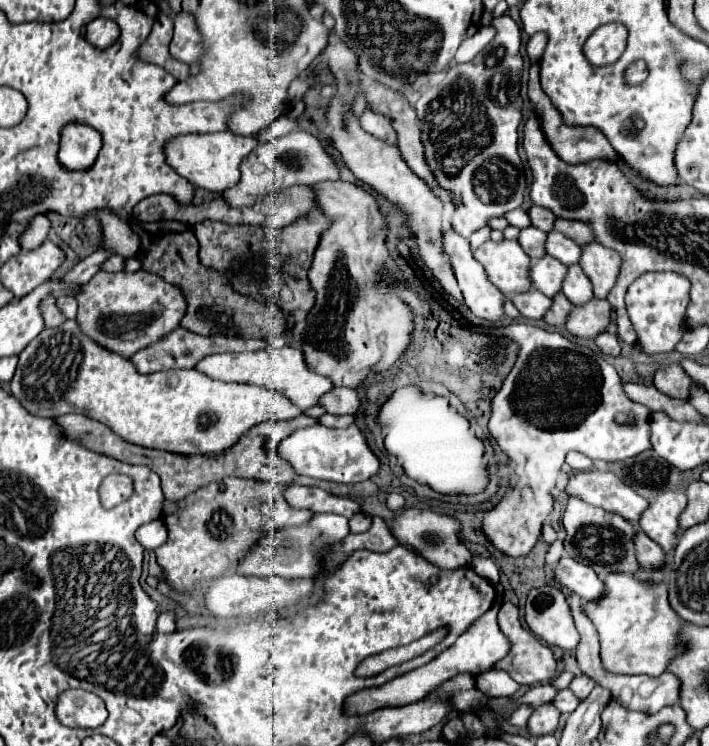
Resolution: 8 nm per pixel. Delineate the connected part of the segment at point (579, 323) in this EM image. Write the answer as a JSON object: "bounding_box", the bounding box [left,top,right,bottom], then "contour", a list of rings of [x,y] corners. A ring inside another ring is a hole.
{"bounding_box":[565,298,611,338],"contour":[[[593,298],[585,304],[571,308],[565,320],[565,328],[573,336],[595,338],[599,332],[603,332],[609,326],[609,318],[611,318],[611,304],[607,300]]]}

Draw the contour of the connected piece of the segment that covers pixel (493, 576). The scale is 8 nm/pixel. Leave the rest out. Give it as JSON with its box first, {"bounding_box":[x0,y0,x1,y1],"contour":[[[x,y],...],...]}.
{"bounding_box":[471,556,499,584],"contour":[[[473,556],[471,568],[475,568],[477,574],[483,574],[483,578],[487,578],[491,584],[497,584],[499,582],[499,568],[497,568],[497,564],[491,558]]]}

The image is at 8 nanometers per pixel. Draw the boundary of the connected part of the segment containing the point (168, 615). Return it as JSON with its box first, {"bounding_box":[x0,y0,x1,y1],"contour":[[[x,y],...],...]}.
{"bounding_box":[157,612,177,632],"contour":[[[163,612],[163,614],[159,614],[157,628],[161,632],[173,632],[177,628],[177,616],[175,616],[175,612]]]}

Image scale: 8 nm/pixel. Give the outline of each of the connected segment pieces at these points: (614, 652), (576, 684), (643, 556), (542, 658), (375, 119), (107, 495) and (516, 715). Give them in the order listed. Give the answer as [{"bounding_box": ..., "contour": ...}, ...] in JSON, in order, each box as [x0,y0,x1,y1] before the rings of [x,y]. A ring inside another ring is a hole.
[{"bounding_box":[583,574,683,676],"contour":[[[607,574],[603,578],[601,598],[587,602],[583,612],[597,628],[601,644],[599,656],[607,672],[661,676],[667,662],[681,650],[677,634],[683,620],[671,610],[663,584],[647,586],[629,574]]]},{"bounding_box":[569,676,595,702],"contour":[[[577,676],[577,678],[573,678],[571,680],[571,684],[569,684],[569,690],[583,702],[589,694],[591,694],[591,690],[593,690],[593,686],[595,684],[591,684],[591,680],[587,678],[587,676]]]},{"bounding_box":[633,532,665,568],"contour":[[[635,532],[633,544],[635,544],[635,558],[641,566],[659,568],[659,564],[665,564],[665,552],[647,534]]]},{"bounding_box":[493,604,557,686],"contour":[[[503,604],[501,610],[499,610],[499,628],[501,632],[509,638],[511,642],[511,650],[505,658],[501,658],[493,668],[497,670],[505,670],[517,684],[523,684],[523,686],[533,686],[533,684],[541,684],[541,682],[549,682],[551,678],[557,676],[557,670],[555,670],[555,658],[553,658],[553,652],[541,644],[533,632],[529,632],[527,628],[521,626],[519,622],[519,610],[517,606],[513,604]]]},{"bounding_box":[361,112,397,144],"contour":[[[365,112],[361,116],[361,128],[369,134],[373,134],[375,138],[387,142],[387,144],[395,144],[397,142],[397,136],[395,136],[395,130],[391,128],[391,124],[387,122],[385,116],[379,116],[379,114],[373,114],[373,112]]]},{"bounding_box":[101,474,133,508],"contour":[[[111,474],[101,484],[101,504],[105,508],[115,508],[133,496],[133,480],[125,474]]]},{"bounding_box":[509,706,531,730],"contour":[[[521,706],[519,710],[515,710],[515,712],[511,714],[509,724],[521,730],[521,728],[525,728],[525,726],[527,726],[527,718],[529,718],[529,716],[531,716],[531,710],[529,710],[527,706]]]}]

